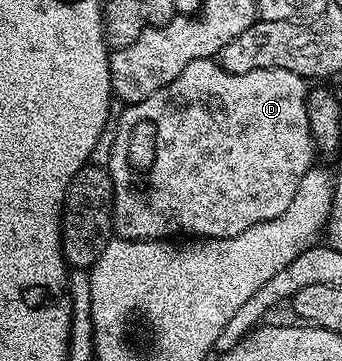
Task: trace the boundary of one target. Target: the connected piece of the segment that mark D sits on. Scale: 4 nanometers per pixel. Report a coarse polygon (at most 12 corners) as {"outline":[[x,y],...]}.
{"outline":[[197,59],[113,125],[130,241],[236,237],[317,157],[304,78]]}

